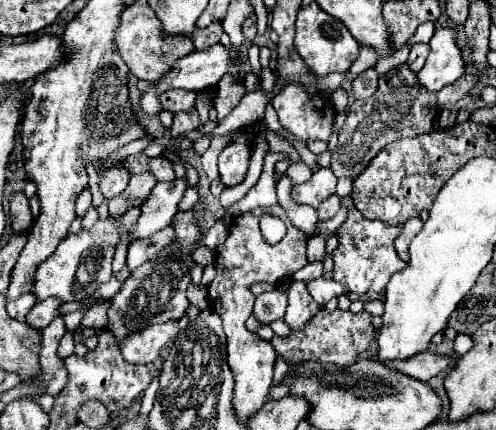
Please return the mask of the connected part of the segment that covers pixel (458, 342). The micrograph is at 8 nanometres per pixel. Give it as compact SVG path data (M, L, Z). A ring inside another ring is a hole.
M458 334L454 340L454 352L462 356L464 352L468 352L468 348L472 348L472 338L468 334Z

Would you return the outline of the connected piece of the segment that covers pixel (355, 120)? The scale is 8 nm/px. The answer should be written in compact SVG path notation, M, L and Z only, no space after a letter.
M400 64L380 76L380 86L374 96L368 100L356 100L346 114L346 122L338 134L338 146L332 152L330 170L342 178L356 178L360 170L364 170L370 160L388 144L402 138L412 138L426 134L434 128L434 120L438 118L440 108L436 106L436 96L424 92L416 74L408 68L408 64Z

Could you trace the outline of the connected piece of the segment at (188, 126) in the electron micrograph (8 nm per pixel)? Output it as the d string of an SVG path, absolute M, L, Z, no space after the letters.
M192 108L188 112L176 112L174 114L174 124L172 124L172 136L180 136L184 132L192 132L192 130L198 130L200 126L200 118L198 118L198 110Z

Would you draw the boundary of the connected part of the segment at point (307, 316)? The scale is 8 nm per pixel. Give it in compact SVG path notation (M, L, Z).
M292 282L292 288L288 290L288 308L284 322L292 330L302 330L320 312L320 308L322 306L308 294L304 282Z

